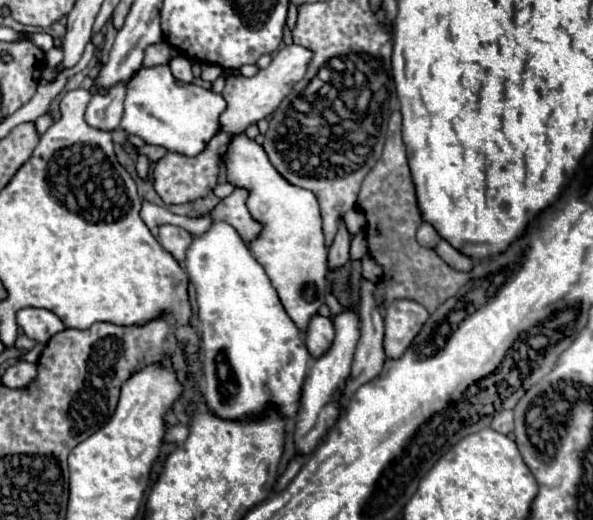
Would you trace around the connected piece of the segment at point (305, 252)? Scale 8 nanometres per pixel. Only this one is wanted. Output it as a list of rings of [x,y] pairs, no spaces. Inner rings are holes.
[[[245,132],[231,136],[225,154],[221,154],[221,162],[227,170],[227,182],[247,190],[247,208],[253,220],[261,224],[261,232],[249,242],[249,248],[265,268],[285,312],[297,328],[305,332],[311,316],[315,316],[325,302],[327,290],[327,246],[317,198],[311,190],[289,184],[273,168],[263,146],[247,138]]]

